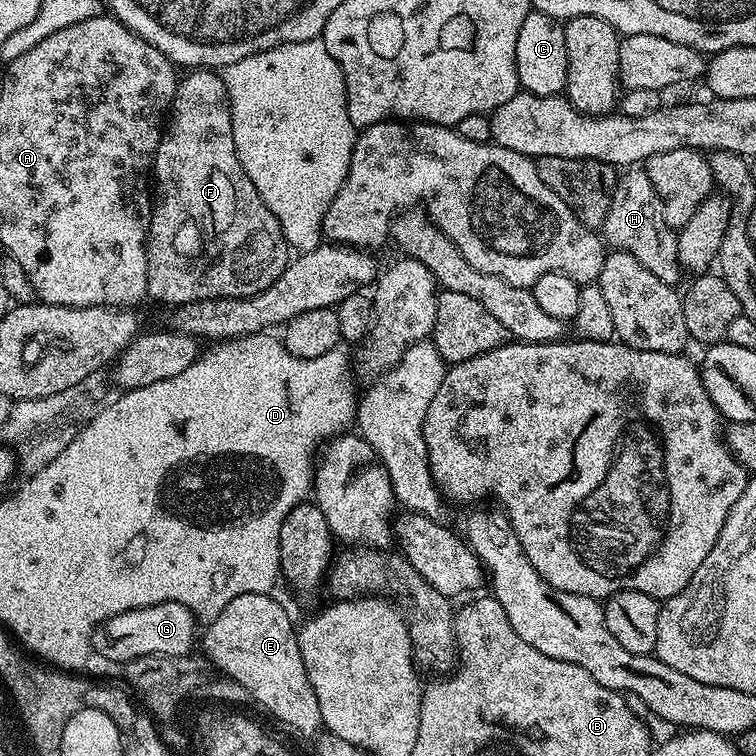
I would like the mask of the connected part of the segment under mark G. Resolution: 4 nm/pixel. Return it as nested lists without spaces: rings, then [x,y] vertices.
[[[162,602],[154,606],[146,606],[138,610],[126,610],[122,614],[114,614],[105,624],[97,626],[96,631],[92,633],[92,647],[95,655],[101,656],[104,660],[109,660],[112,664],[123,666],[131,662],[134,658],[143,656],[167,656],[169,658],[181,658],[192,647],[198,644],[198,628],[196,632],[198,618],[193,612],[174,602]]]

